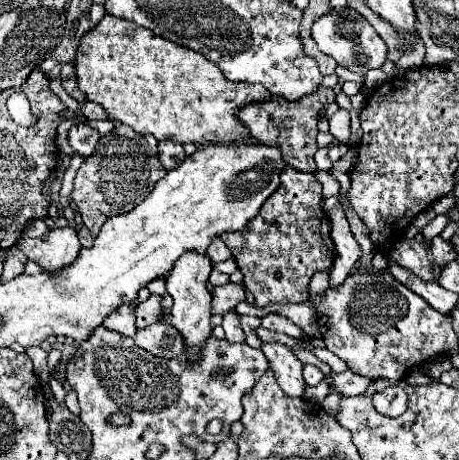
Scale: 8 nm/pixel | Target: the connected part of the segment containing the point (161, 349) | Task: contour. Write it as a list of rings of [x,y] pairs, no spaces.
[[[157,321],[153,325],[147,325],[135,333],[135,343],[149,353],[165,359],[175,359],[185,353],[185,339],[181,333],[171,327],[171,323]]]

